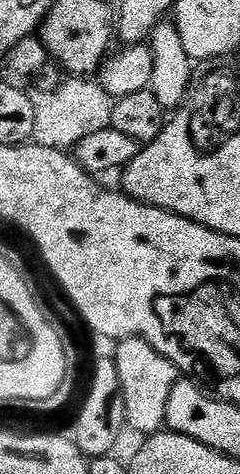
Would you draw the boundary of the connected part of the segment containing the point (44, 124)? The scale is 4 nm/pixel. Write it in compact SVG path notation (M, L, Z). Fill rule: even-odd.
M70 77L58 88L32 91L34 104L34 143L46 148L68 151L79 144L81 138L111 127L115 98L91 78Z

